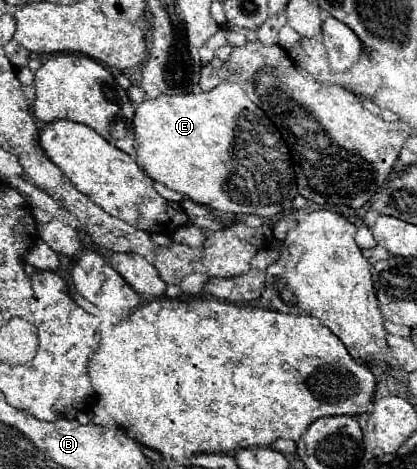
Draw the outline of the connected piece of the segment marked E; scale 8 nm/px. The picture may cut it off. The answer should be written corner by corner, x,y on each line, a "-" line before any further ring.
223,82
209,92
177,92
147,98
135,106
133,132
135,156
147,176
217,212
273,218
283,210
289,210
293,198
297,196
297,186
291,178
287,144
267,114
255,106
247,98
247,92
235,82

